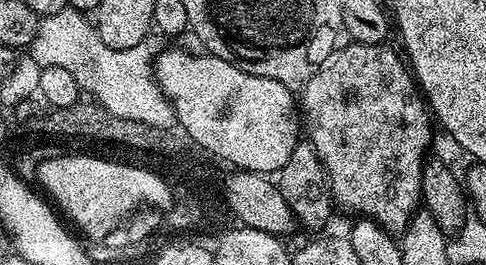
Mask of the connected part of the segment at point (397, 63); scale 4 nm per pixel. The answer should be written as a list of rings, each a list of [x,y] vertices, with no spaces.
[[[349,42],[305,82],[298,96],[298,108],[302,113],[302,128],[307,143],[318,154],[324,173],[328,175],[328,188],[332,191],[333,201],[348,212],[357,212],[357,217],[375,220],[386,231],[400,234],[422,204],[422,170],[429,155],[428,147],[432,144],[434,117],[405,57],[399,51],[396,53],[390,45],[388,42]]]

